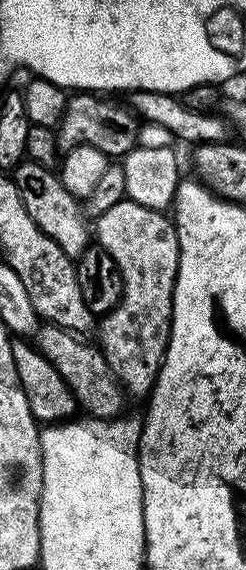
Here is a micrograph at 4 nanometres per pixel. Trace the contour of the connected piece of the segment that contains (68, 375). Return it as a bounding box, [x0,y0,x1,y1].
[35,323,125,420]

